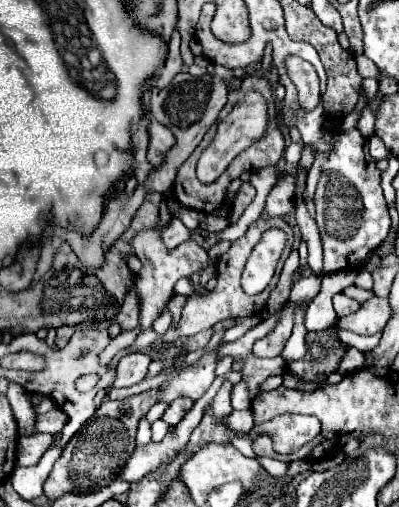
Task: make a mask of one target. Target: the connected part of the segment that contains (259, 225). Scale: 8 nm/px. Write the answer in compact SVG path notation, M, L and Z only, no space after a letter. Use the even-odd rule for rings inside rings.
M258 218L254 224L248 226L246 234L242 238L238 238L236 242L232 242L230 250L224 253L218 260L218 284L212 292L206 292L206 294L192 294L188 296L186 304L184 304L184 310L182 310L182 316L180 316L180 322L174 324L172 328L168 328L168 332L164 336L160 336L162 342L174 342L176 338L188 338L188 336L194 336L202 330L208 330L212 328L216 322L220 320L226 320L226 318L242 318L242 316L252 316L256 312L260 312L264 306L266 306L266 300L268 300L268 292L277 285L283 265L293 250L294 234L290 224L284 220L284 218ZM268 228L282 228L287 235L286 250L282 252L280 260L278 262L276 272L273 276L273 281L270 282L266 292L264 294L258 294L258 296L246 296L246 292L240 288L240 276L242 276L242 270L244 270L244 264L252 252L252 248L258 244L260 236L264 230Z

